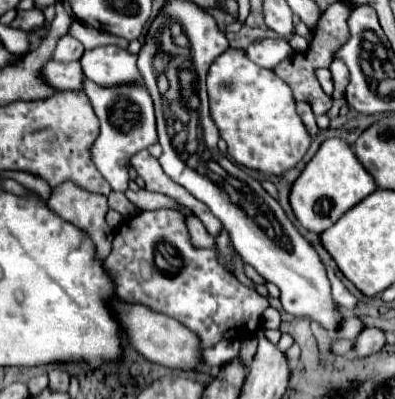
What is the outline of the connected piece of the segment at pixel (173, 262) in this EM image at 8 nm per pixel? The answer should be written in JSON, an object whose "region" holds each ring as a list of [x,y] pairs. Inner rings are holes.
{"region":[[[142,210],[124,220],[116,230],[112,252],[104,260],[104,268],[114,274],[118,298],[176,318],[200,336],[202,348],[210,348],[224,338],[254,336],[262,312],[270,306],[268,298],[244,286],[234,274],[228,274],[212,250],[192,244],[186,218],[178,210]],[[158,258],[162,258],[164,264],[158,264]]]}

